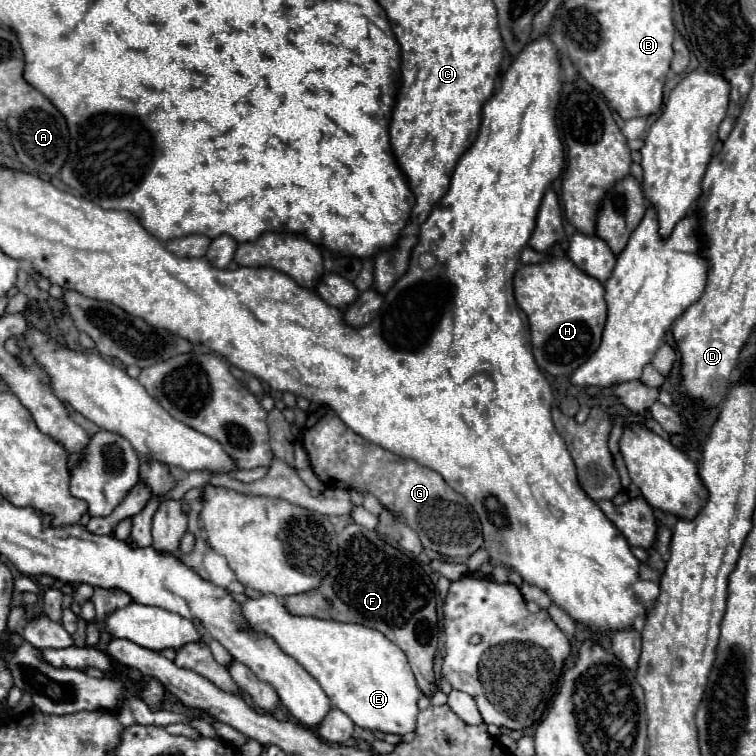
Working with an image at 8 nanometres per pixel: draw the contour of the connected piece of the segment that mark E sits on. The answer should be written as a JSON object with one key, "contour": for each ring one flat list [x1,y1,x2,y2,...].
{"contour":[[275,595,247,599,241,605,241,617,253,633,269,635,285,655,309,671,331,699,331,705,349,715,357,727,399,737,415,731,421,689,417,687,405,653,381,631,359,623,289,615]]}

